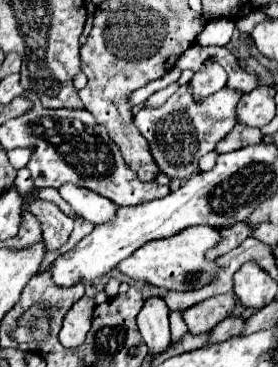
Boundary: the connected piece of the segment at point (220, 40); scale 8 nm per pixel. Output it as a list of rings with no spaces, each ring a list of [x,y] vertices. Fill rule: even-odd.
[[[220,18],[210,21],[203,32],[197,37],[200,46],[225,46],[231,39],[235,22],[231,19]]]

